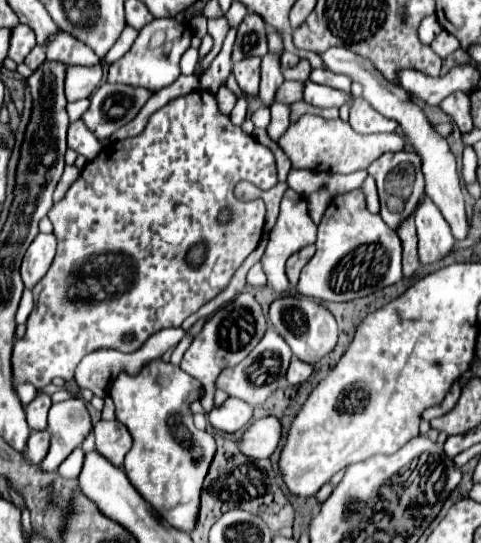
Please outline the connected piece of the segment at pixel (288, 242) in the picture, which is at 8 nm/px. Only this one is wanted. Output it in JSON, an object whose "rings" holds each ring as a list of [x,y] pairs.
{"rings":[[[287,189],[285,195],[283,195],[283,201],[281,201],[281,213],[279,213],[279,219],[269,235],[269,243],[267,243],[267,249],[263,253],[263,269],[267,273],[267,279],[269,279],[269,285],[275,289],[275,291],[287,291],[287,279],[283,277],[283,267],[285,267],[285,261],[301,251],[303,247],[315,243],[317,239],[317,225],[313,223],[313,219],[309,217],[307,213],[307,201],[303,195],[295,193],[293,189]]]}

